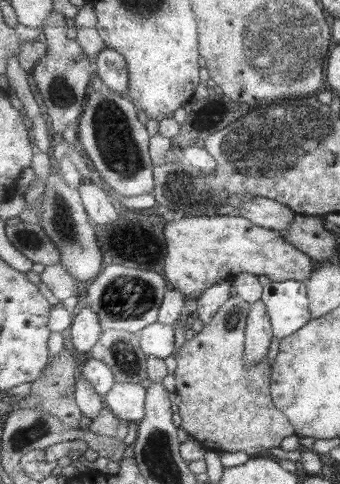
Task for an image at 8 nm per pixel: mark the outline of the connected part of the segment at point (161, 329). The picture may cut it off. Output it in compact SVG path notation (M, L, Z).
M160 321L144 328L140 333L142 350L148 356L164 359L176 350L176 332L172 325Z

